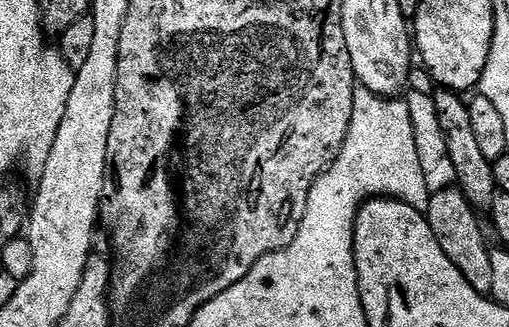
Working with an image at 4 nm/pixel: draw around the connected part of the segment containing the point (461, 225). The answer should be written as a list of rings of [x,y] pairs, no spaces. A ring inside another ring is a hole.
[[[458,187],[432,193],[431,202],[425,211],[429,227],[433,227],[433,235],[437,235],[437,243],[441,243],[441,251],[453,259],[457,271],[469,279],[469,287],[481,294],[490,294],[493,287],[492,246],[487,245],[487,237],[479,226],[480,214],[469,203],[469,199]]]

